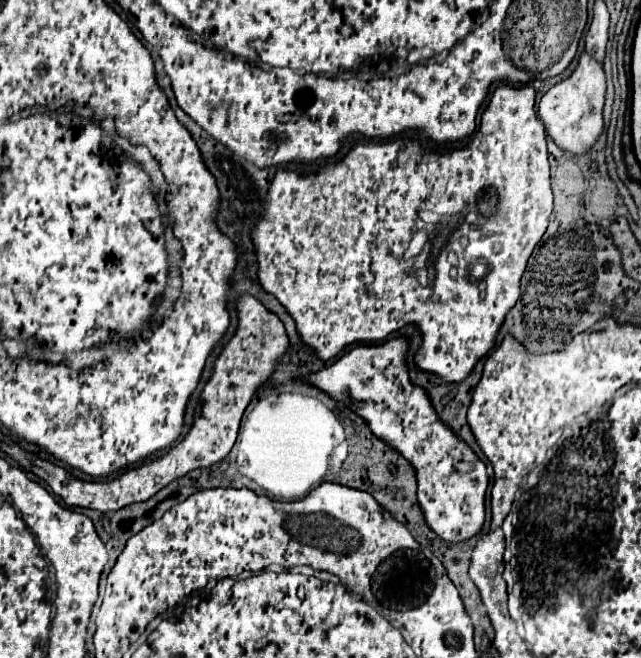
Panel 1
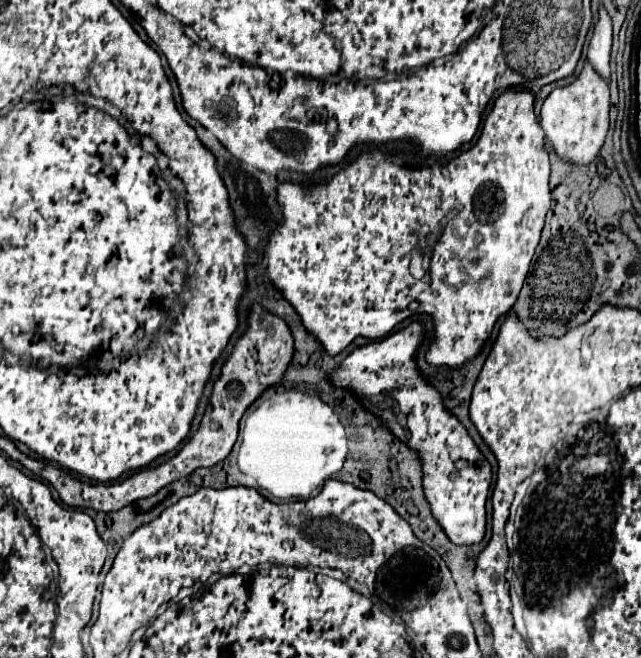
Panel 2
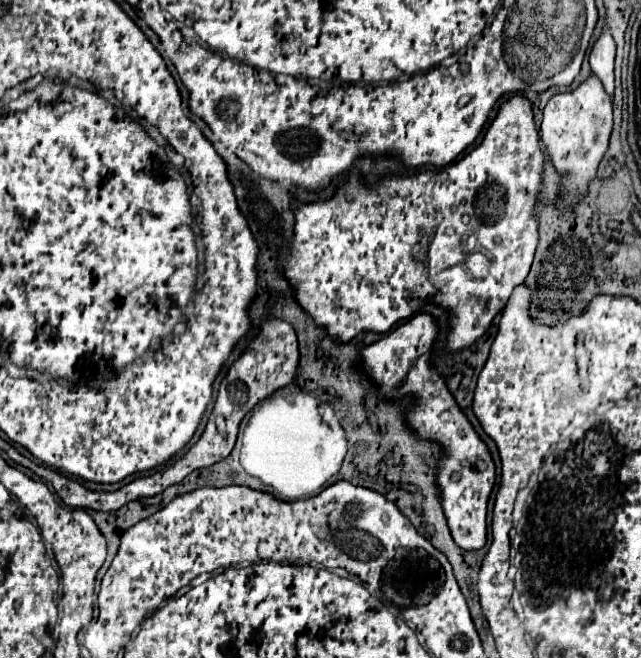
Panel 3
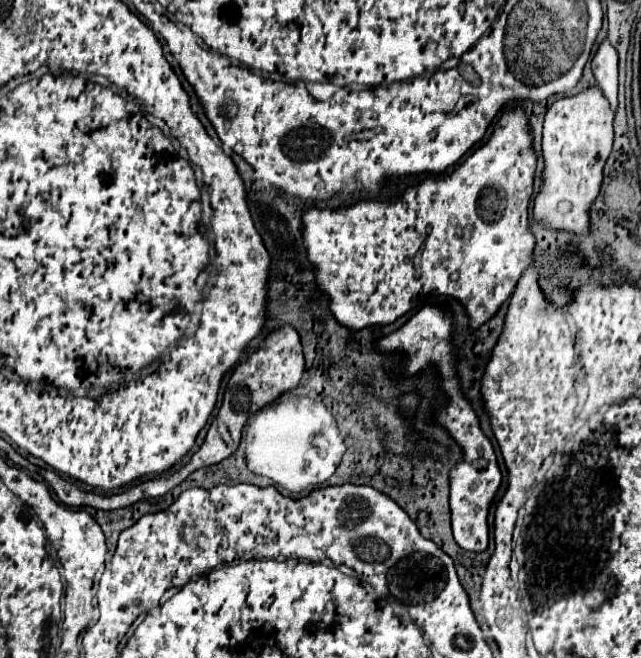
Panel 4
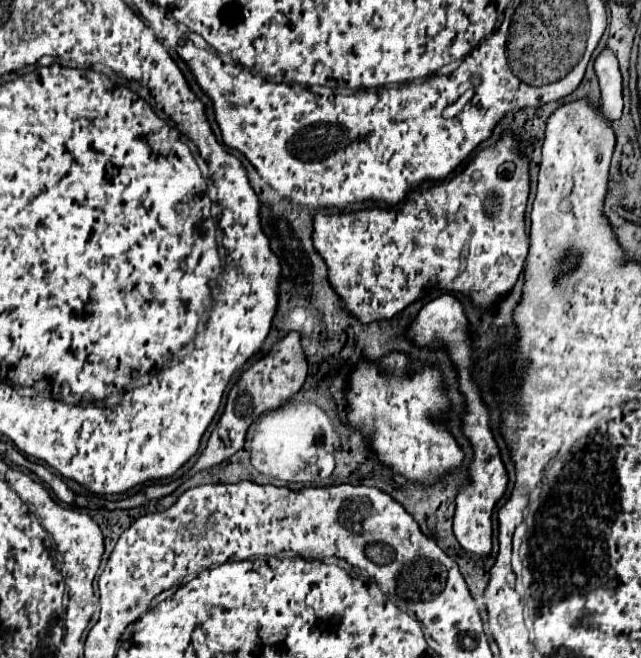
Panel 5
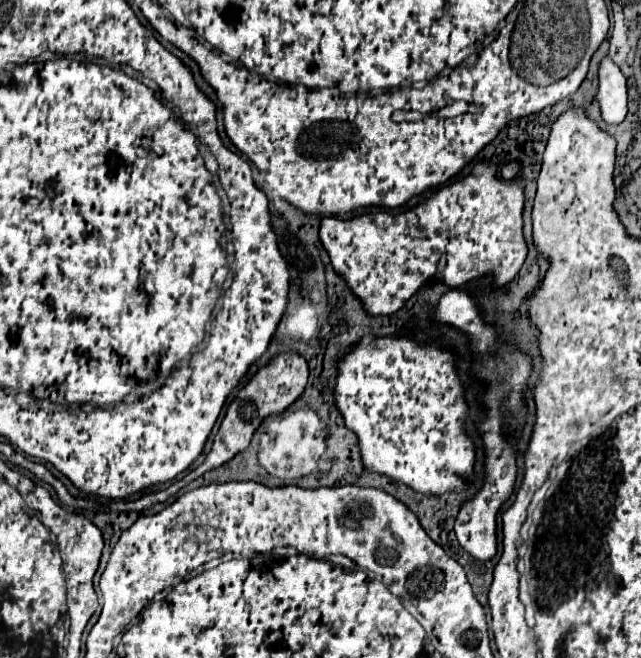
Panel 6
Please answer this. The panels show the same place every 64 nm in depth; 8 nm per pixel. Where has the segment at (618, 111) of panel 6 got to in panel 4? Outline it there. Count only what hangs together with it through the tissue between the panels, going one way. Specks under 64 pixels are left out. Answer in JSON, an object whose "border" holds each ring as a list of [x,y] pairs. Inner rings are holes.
{"border":[[[608,40],[600,44],[596,56],[592,58],[592,72],[596,76],[600,90],[610,102],[612,112],[616,112],[618,110],[618,54]]]}

